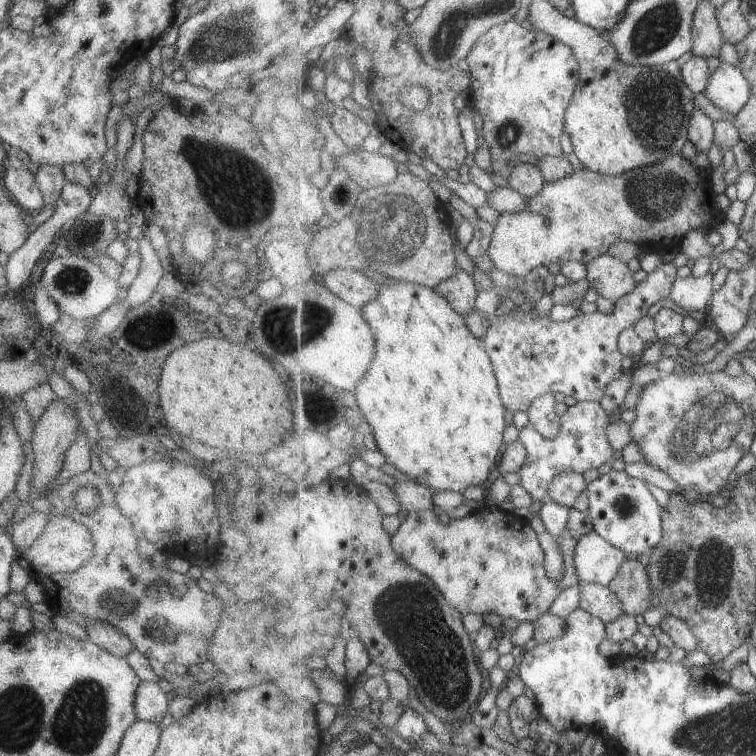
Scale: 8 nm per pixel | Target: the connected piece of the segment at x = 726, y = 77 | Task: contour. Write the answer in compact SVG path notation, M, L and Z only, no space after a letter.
M722 62L706 88L706 96L710 96L716 106L737 116L752 98L752 83L740 65Z

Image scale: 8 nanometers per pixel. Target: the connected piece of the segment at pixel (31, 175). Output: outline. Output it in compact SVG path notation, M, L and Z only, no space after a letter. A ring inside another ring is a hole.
M8 167L2 174L5 190L25 212L41 211L45 202L35 178L35 168Z

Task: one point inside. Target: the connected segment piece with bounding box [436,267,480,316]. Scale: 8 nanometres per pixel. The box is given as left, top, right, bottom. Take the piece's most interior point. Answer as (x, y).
(461, 290)

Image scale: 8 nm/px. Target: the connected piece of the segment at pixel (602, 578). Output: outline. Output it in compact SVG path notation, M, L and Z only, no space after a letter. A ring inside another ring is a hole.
M598 530L588 532L577 548L576 564L582 582L610 586L630 556L604 538Z

